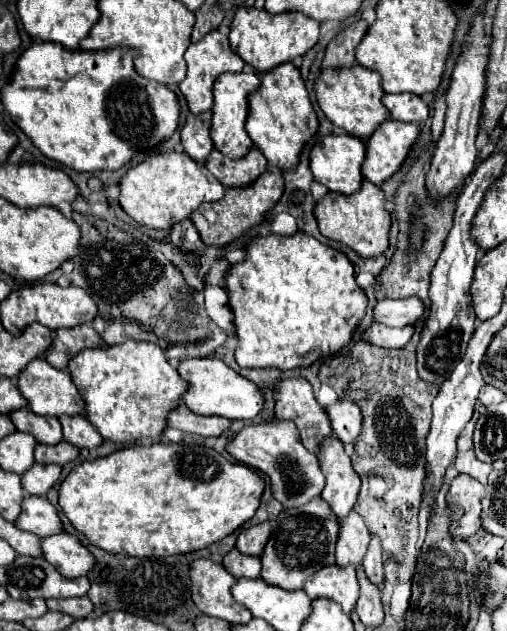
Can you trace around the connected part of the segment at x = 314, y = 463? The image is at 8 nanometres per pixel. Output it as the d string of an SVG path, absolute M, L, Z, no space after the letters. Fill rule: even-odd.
M273 420L257 426L247 426L235 434L233 442L227 444L227 450L241 464L267 474L271 478L273 496L285 508L299 508L301 504L319 498L325 488L325 476L319 468L319 460L301 444L299 432L293 422Z

